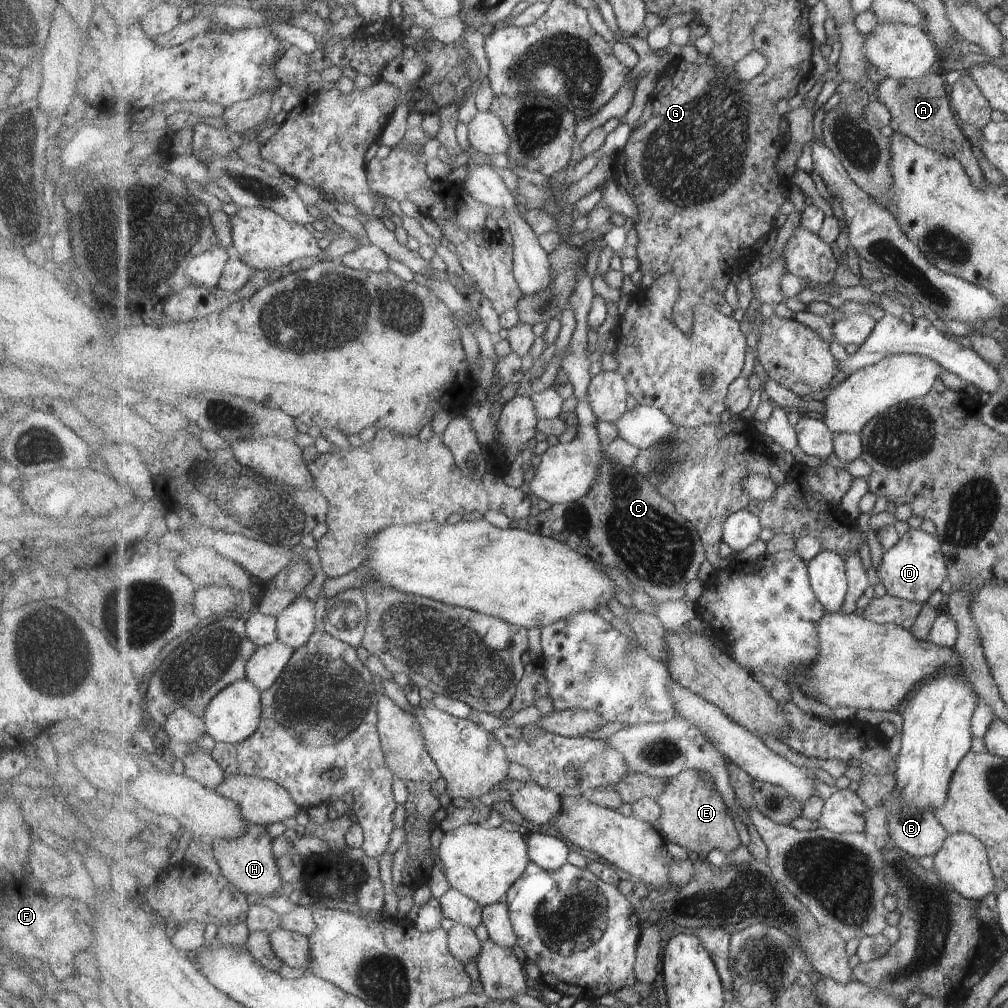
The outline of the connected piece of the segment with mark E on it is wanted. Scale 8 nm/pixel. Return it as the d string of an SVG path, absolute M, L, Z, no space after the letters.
M686 770L671 778L665 792L656 798L661 805L662 815L659 830L666 840L684 847L687 851L696 852L700 857L711 850L719 850L724 855L741 846L739 830L733 816L727 810L724 796L717 788L703 780L698 770Z

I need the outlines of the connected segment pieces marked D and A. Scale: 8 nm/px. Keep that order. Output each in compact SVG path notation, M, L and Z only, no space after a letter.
M909 529L895 548L883 552L877 575L887 595L911 602L926 603L931 594L941 588L941 584L948 578L948 566L943 554L943 545L939 540L936 534Z
M937 68L918 79L883 79L875 90L875 97L891 110L890 126L895 132L907 135L917 144L931 148L939 154L958 158L971 177L971 184L975 188L981 188L985 184L985 174L978 155L957 122L957 115L951 108L951 100L949 100L947 88L945 88L945 80L943 80L943 76L937 74Z

